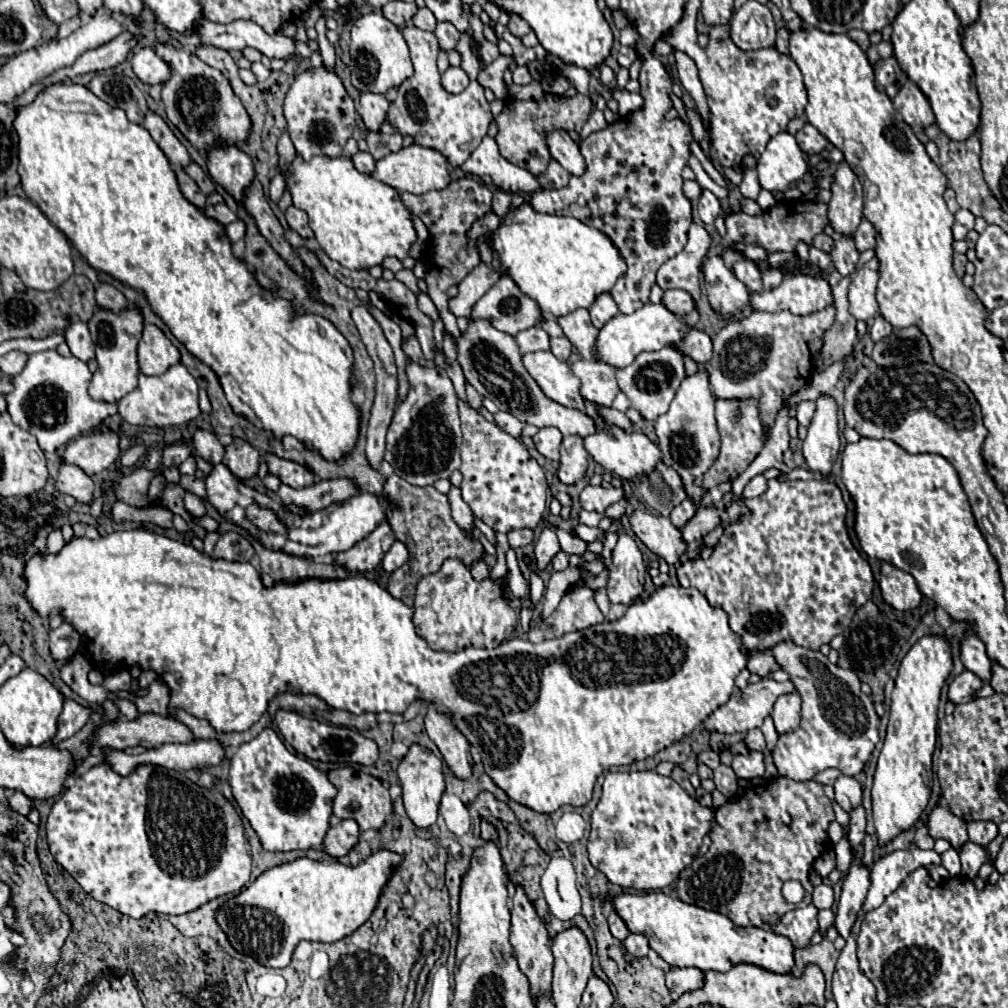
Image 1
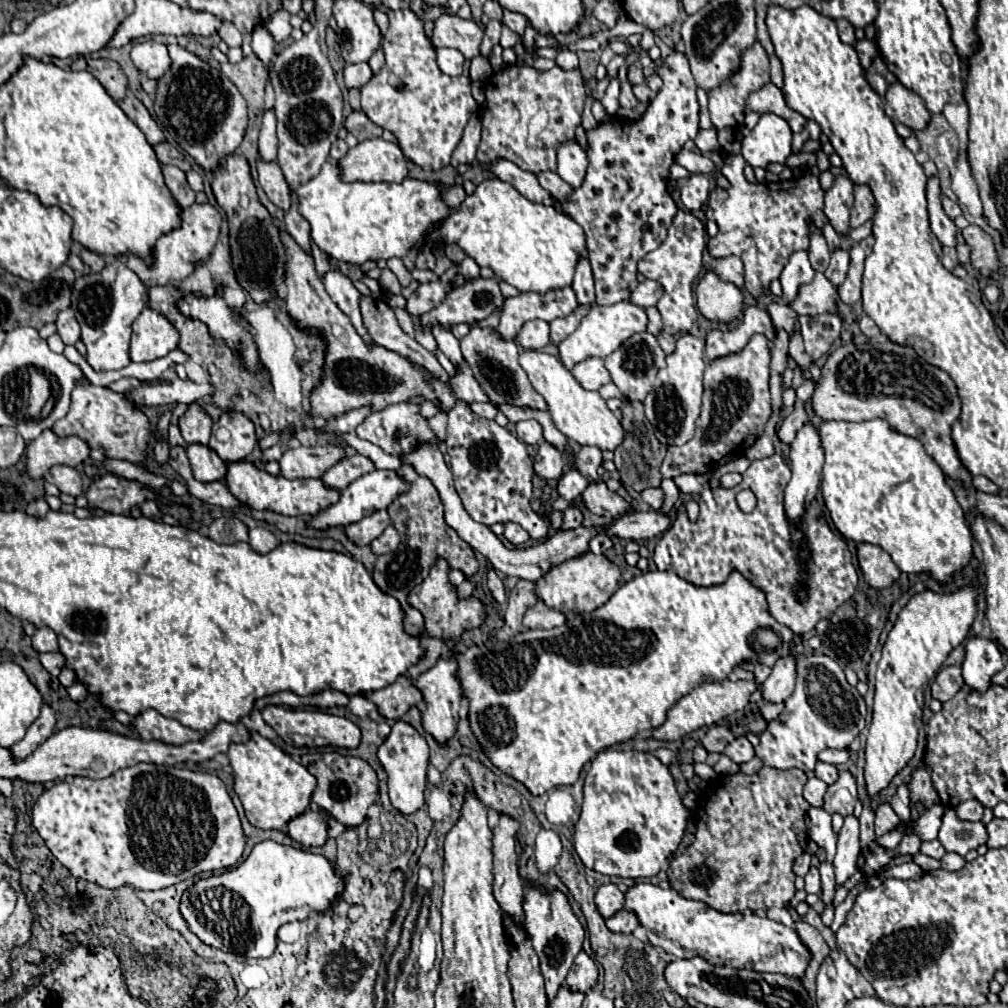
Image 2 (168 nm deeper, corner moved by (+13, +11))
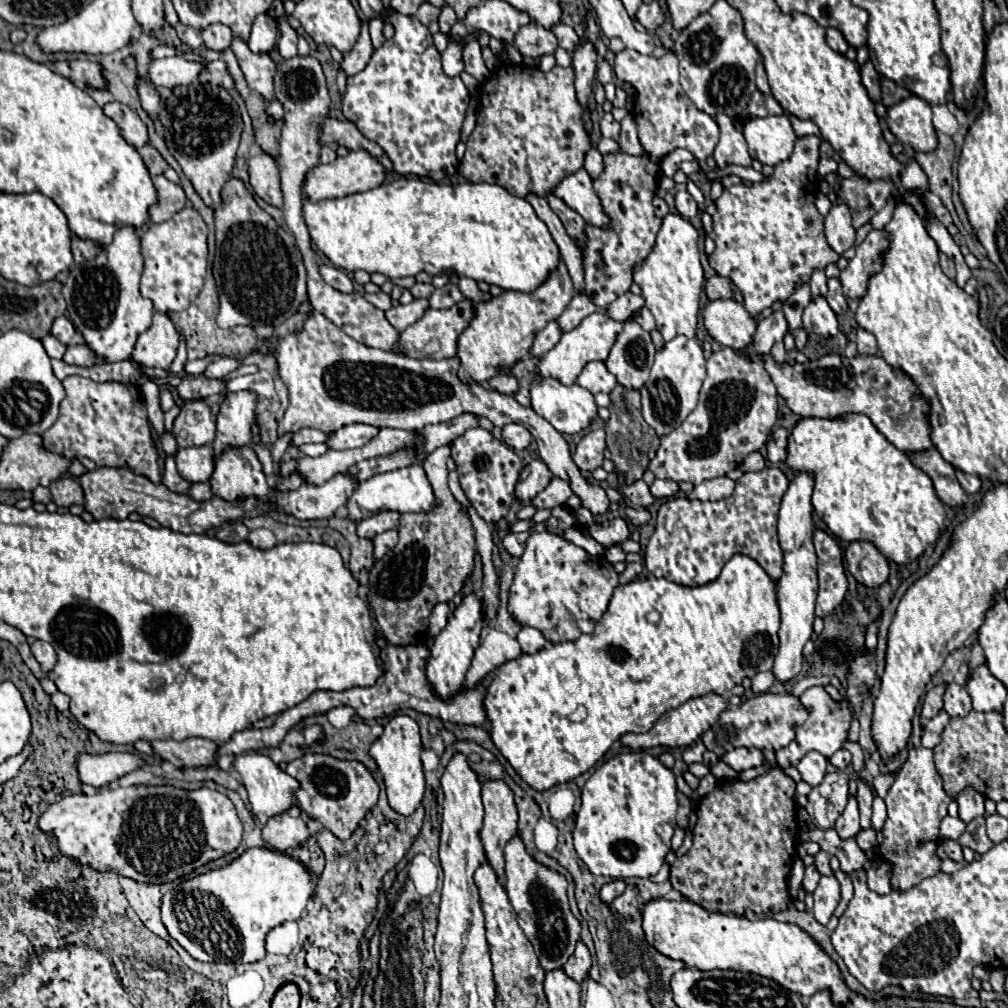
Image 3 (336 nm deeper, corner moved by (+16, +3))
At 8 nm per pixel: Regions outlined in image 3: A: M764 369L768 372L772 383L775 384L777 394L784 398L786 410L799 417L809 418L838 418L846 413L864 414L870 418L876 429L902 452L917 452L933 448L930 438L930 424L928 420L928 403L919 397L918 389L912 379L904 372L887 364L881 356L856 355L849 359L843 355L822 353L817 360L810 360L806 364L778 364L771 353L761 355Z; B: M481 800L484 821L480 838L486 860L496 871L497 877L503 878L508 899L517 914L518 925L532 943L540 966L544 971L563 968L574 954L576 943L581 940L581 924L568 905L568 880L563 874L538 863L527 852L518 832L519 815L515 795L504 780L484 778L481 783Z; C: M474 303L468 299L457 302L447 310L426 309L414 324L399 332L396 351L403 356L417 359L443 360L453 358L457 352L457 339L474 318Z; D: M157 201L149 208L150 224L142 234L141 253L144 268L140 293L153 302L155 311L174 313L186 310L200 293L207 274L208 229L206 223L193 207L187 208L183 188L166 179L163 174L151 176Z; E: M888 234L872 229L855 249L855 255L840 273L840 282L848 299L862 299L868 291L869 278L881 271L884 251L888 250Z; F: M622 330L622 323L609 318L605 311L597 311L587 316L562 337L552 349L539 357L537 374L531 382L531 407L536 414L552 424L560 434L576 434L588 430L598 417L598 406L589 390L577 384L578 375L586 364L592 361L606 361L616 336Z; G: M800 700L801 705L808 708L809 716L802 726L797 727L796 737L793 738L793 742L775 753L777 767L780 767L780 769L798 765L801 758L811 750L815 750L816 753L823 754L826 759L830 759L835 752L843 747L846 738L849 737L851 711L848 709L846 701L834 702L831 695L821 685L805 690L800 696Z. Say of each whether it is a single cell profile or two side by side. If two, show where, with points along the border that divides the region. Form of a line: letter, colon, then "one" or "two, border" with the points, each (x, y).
A: one
B: two, border (517, 831), (503, 847), (503, 878)
C: one
D: two, border (184, 208), (176, 211), (166, 221), (156, 223)
E: one
F: two, border (536, 374), (544, 377), (554, 377), (565, 385), (576, 383)
G: one

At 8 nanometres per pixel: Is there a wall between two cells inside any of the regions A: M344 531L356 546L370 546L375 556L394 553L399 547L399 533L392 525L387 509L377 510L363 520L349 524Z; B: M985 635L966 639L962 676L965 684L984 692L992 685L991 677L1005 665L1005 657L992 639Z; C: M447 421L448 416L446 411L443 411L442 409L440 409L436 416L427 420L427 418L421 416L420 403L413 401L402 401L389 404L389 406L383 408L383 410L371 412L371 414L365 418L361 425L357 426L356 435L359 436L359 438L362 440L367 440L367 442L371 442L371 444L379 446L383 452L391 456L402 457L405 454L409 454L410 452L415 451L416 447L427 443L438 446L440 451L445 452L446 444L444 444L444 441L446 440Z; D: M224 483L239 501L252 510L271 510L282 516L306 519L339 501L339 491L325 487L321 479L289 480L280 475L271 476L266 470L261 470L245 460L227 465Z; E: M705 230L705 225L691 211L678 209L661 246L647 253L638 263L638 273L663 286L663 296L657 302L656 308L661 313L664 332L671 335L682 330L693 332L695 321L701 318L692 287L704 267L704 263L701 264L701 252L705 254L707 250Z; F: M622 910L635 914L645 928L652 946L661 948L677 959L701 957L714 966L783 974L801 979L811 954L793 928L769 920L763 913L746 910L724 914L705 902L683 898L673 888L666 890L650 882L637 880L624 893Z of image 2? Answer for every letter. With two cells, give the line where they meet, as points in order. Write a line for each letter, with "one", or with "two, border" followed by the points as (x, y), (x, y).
A: two, border (391, 525), (376, 537), (370, 545)
B: one
C: two, border (428, 420), (430, 429), (443, 441)
D: one
E: one
F: one

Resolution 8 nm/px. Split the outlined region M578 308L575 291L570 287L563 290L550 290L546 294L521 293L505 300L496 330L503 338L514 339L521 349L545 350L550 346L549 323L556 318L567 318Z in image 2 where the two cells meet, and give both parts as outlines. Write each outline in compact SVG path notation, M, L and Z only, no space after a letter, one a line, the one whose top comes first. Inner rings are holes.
M567 287L563 290L550 290L546 294L536 294L535 292L525 292L516 297L505 300L503 311L500 313L500 322L496 327L497 332L507 339L515 339L521 327L528 320L544 320L550 323L556 318L567 318L579 308L575 291Z
M528 320L515 336L514 341L521 349L545 350L550 346L549 323L544 320Z

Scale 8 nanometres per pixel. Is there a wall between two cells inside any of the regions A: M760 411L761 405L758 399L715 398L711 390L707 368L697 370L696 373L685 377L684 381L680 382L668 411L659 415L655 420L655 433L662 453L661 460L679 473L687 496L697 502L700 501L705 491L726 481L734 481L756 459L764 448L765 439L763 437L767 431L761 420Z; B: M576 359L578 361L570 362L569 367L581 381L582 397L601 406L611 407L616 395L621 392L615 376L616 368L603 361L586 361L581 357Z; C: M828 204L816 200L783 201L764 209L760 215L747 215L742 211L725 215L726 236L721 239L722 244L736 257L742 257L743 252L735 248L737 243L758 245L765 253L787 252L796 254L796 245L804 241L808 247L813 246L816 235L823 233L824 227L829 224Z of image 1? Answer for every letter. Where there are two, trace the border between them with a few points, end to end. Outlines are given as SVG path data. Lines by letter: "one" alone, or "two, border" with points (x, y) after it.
A: two, border (715, 398), (714, 418), (719, 435), (718, 454), (710, 466), (694, 481), (704, 491)
B: one
C: one

